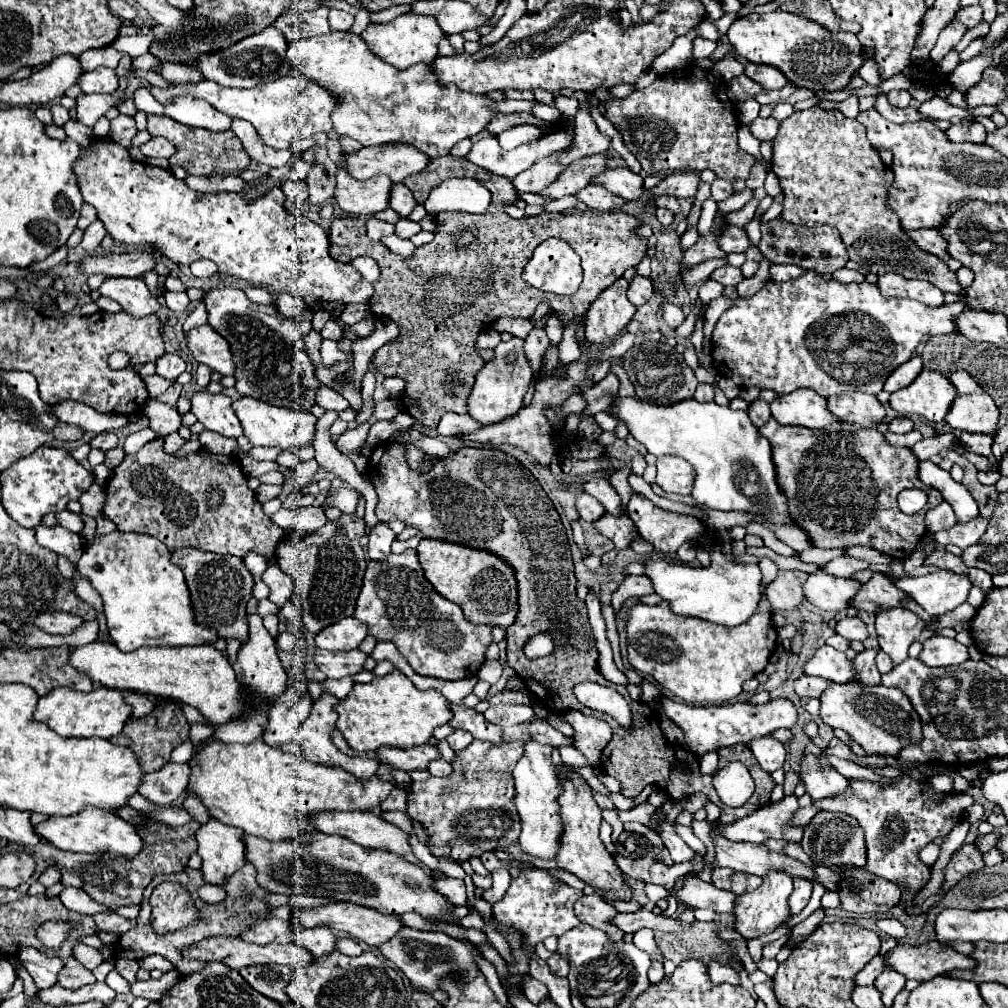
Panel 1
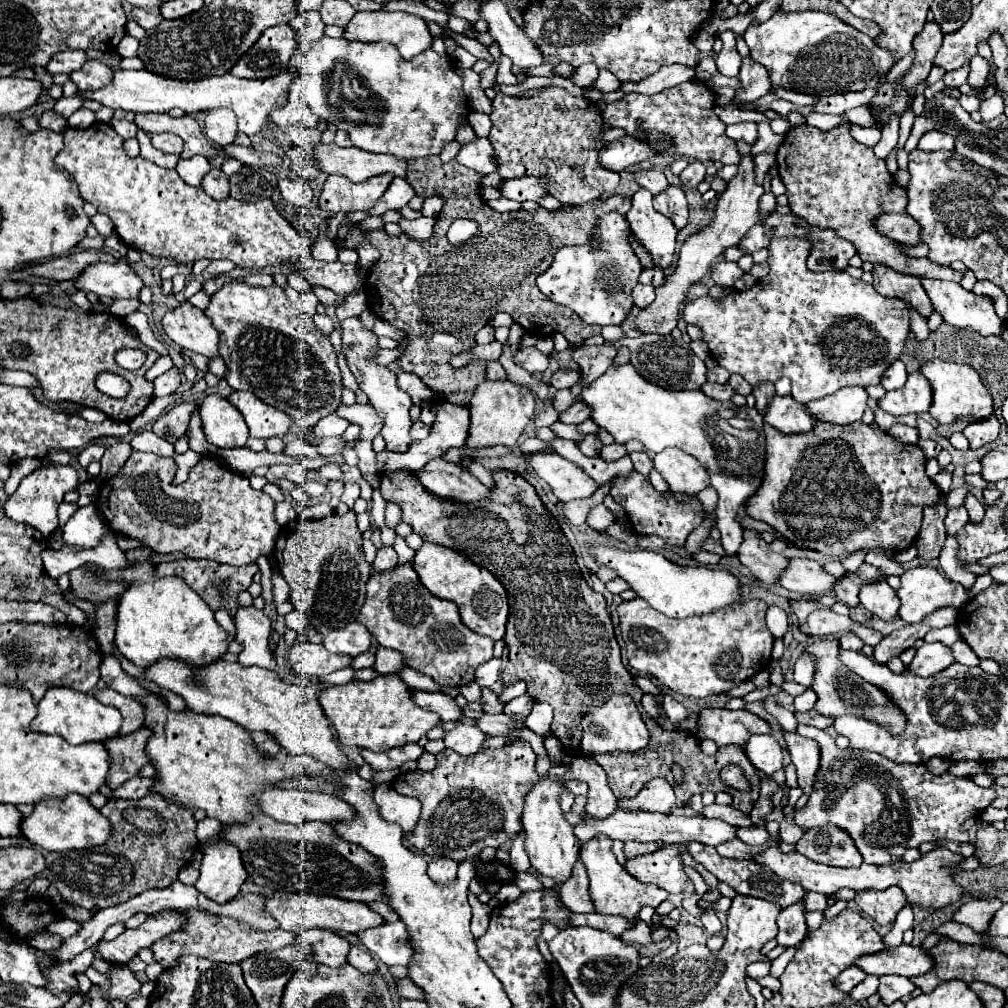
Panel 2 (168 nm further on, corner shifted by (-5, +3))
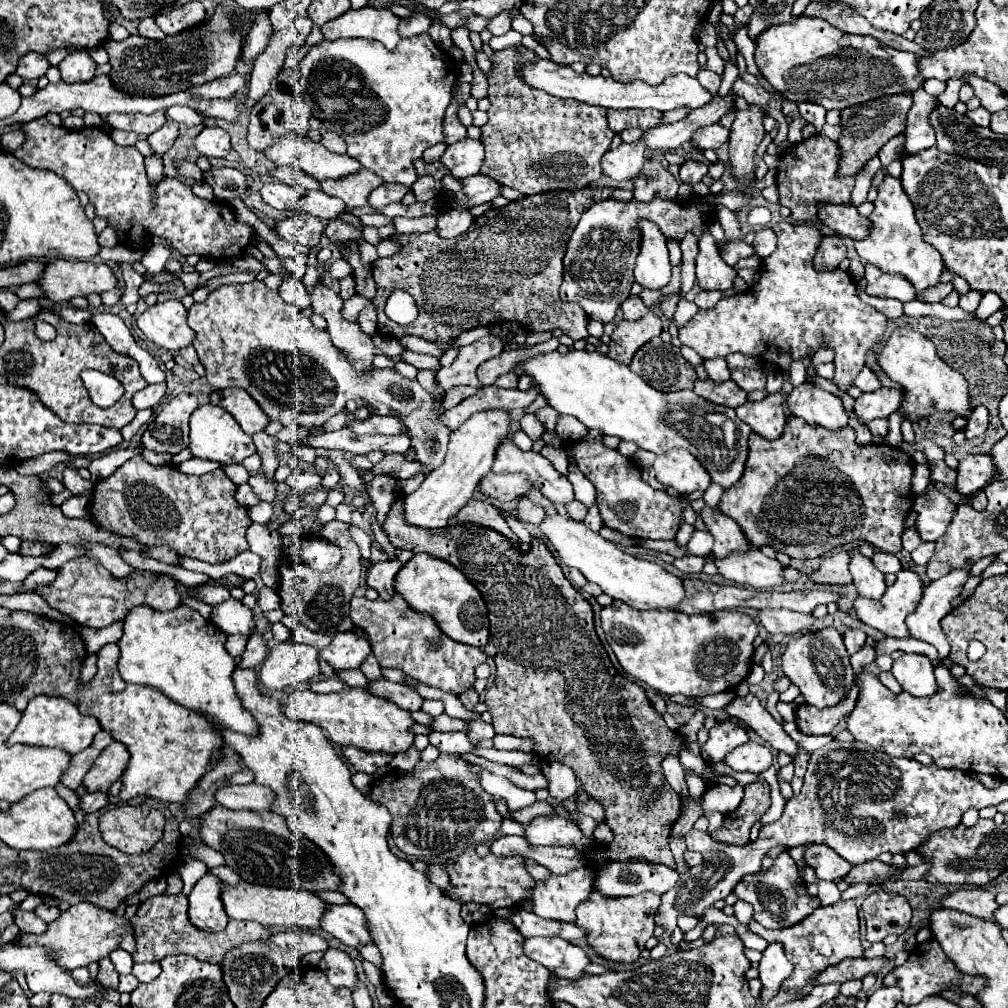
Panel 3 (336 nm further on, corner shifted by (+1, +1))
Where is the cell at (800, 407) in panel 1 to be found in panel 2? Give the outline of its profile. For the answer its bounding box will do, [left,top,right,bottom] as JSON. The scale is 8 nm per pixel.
[764,395,816,435]

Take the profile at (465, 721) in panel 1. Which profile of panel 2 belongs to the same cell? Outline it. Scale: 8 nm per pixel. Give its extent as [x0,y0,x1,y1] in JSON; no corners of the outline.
[410,689,462,721]

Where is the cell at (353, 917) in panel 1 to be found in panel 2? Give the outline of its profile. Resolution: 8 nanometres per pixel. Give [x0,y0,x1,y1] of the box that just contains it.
[264,893,384,937]

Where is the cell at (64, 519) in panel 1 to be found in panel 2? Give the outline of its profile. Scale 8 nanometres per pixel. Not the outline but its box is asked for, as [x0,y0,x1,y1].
[60,505,108,549]

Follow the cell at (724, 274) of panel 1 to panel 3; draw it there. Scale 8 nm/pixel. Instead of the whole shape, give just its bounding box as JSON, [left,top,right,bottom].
[696,231,736,291]

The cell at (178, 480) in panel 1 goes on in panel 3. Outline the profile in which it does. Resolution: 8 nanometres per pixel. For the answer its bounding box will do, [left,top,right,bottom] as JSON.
[94,455,252,563]

